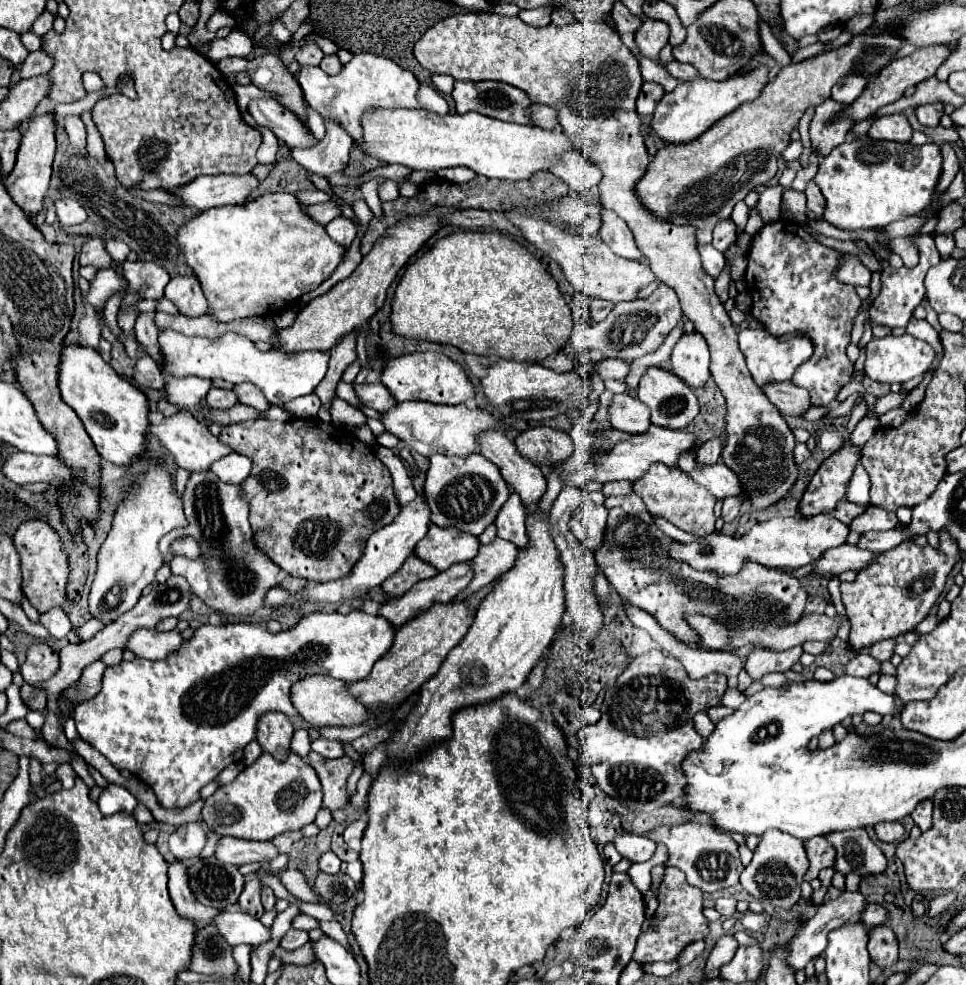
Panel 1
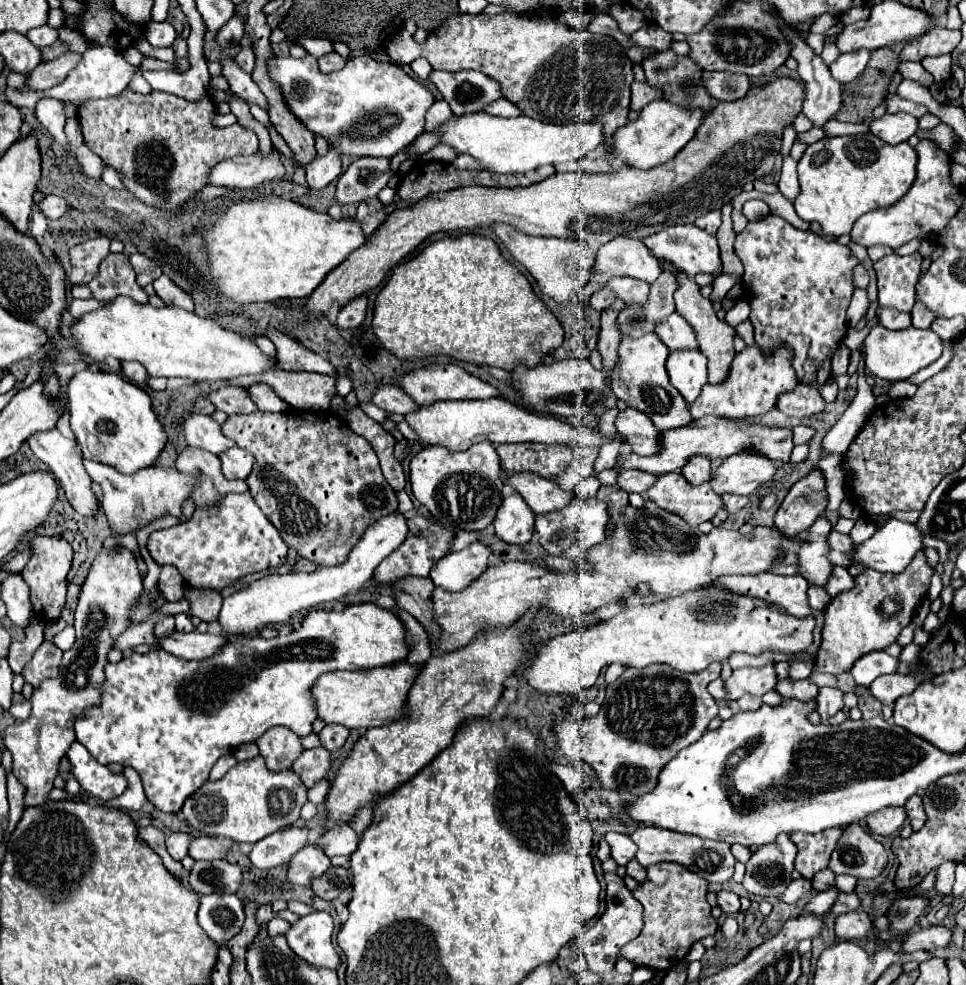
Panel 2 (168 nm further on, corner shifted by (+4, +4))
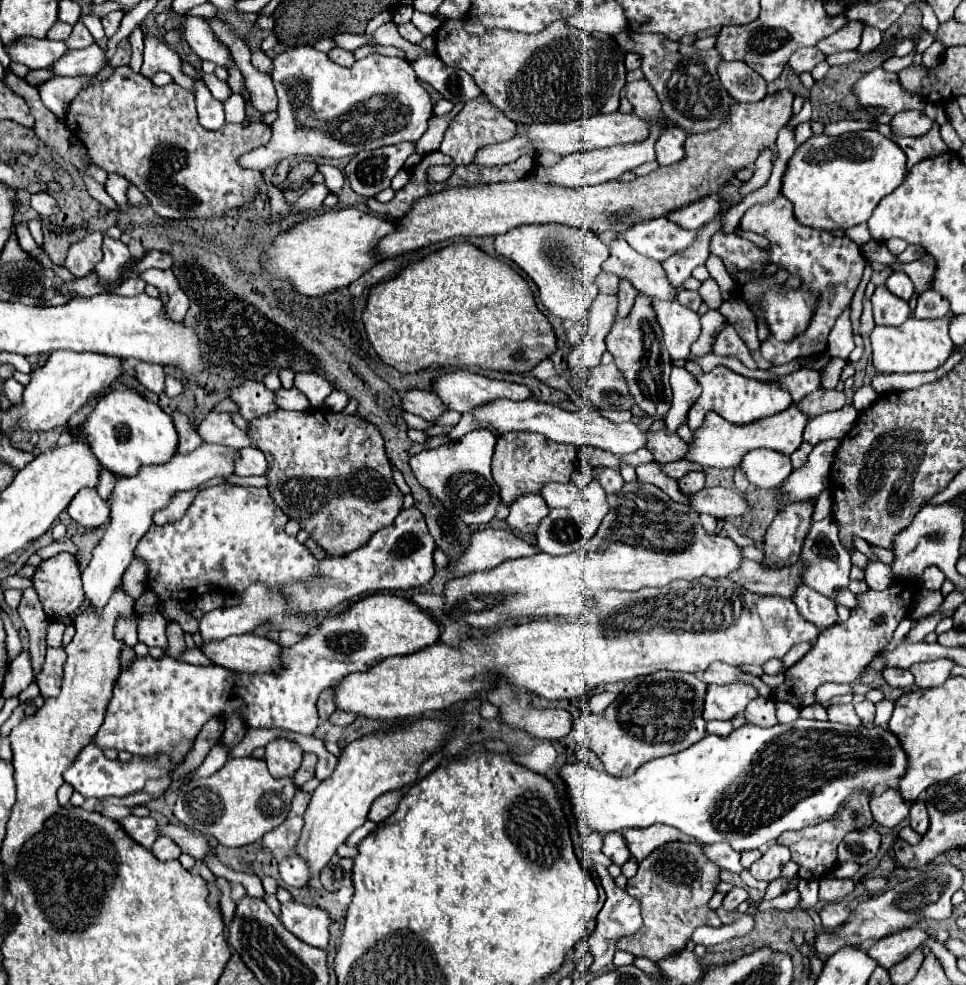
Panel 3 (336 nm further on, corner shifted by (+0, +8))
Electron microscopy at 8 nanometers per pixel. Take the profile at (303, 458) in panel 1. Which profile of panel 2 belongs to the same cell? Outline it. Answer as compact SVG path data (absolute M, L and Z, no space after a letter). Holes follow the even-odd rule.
M255 412L229 416L221 432L239 448L255 456L255 466L249 474L249 492L265 516L277 526L283 542L295 548L301 558L317 566L337 566L347 560L351 548L359 542L363 528L397 510L395 490L383 478L379 458L371 444L355 434L347 422L333 412Z

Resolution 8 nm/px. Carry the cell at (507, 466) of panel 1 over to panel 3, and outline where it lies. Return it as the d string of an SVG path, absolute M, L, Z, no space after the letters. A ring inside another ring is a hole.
M551 482L543 486L541 496L545 498L549 508L569 508L575 502L575 498L579 498L579 488L573 482L567 484Z

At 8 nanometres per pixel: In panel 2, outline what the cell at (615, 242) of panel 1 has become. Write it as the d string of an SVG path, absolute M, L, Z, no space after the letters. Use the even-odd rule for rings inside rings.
M617 236L615 242L607 242L599 248L597 252L597 262L595 262L595 270L591 276L591 282L587 282L584 289L584 296L580 299L581 304L589 304L589 300L593 292L597 288L601 288L611 276L635 276L647 282L653 282L659 274L661 274L661 262L647 250L647 246L643 244L643 240L637 238L629 238L629 236Z

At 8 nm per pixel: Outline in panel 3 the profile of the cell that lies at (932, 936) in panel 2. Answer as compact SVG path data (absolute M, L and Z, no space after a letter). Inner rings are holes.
M919 926L915 928L905 928L899 932L893 932L881 940L877 940L867 954L883 968L891 968L893 964L905 960L913 950L917 950L925 940L927 940L927 932Z

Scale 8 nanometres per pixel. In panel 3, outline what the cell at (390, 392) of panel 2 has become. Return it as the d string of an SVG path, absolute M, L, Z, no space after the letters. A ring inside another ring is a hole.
M407 390L403 394L403 408L411 414L417 414L417 416L429 420L429 422L439 420L439 416L443 412L447 412L441 398L433 392L425 392L425 390Z

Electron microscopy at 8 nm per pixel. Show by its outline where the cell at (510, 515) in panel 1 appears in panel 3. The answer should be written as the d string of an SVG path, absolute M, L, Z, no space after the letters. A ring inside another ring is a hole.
M527 494L527 496L521 496L519 500L515 500L511 506L509 506L509 516L507 516L507 522L511 526L511 530L517 530L517 532L525 532L525 534L531 534L537 530L539 522L547 516L549 508L545 504L545 500L539 496L539 494Z

